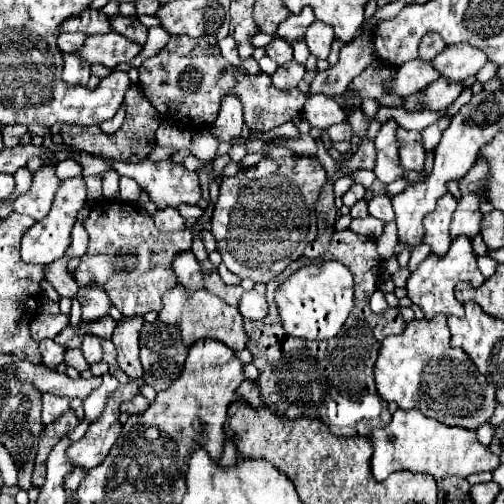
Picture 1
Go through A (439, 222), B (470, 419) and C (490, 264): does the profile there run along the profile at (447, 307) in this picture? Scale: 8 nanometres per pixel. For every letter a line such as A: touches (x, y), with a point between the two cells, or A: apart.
A: touches (445, 253)
B: touches (436, 316)
C: touches (479, 268)

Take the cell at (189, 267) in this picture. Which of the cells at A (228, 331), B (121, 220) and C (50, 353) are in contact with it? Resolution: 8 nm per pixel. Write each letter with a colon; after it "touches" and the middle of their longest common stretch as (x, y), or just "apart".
A: touches (186, 288)
B: touches (173, 261)
C: apart

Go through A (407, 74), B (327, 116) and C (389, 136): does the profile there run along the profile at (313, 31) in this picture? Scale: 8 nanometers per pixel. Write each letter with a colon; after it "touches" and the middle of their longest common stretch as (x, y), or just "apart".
A: apart
B: apart
C: apart

